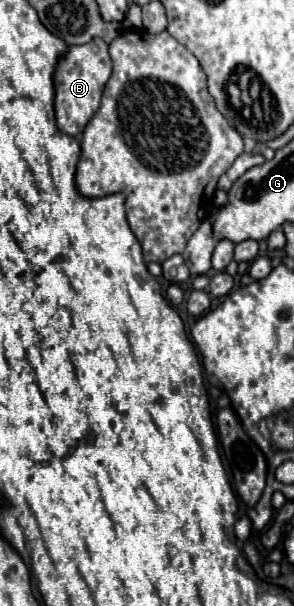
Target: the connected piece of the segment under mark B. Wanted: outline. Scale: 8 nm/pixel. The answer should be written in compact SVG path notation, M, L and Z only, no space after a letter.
M90 40L90 44L68 48L68 52L58 62L54 74L54 86L56 86L54 108L56 108L56 122L62 132L80 138L84 126L100 106L100 98L110 74L112 74L112 60L108 54L108 44L104 40Z

